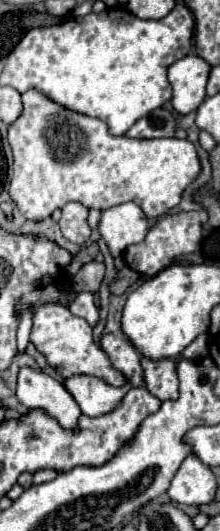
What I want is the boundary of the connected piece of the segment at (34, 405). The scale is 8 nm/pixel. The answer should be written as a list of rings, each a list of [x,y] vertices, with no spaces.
[[[22,367],[18,371],[18,401],[28,409],[44,409],[48,415],[58,419],[64,429],[76,429],[78,417],[82,415],[78,403],[64,389],[62,383],[52,379],[50,375]]]

